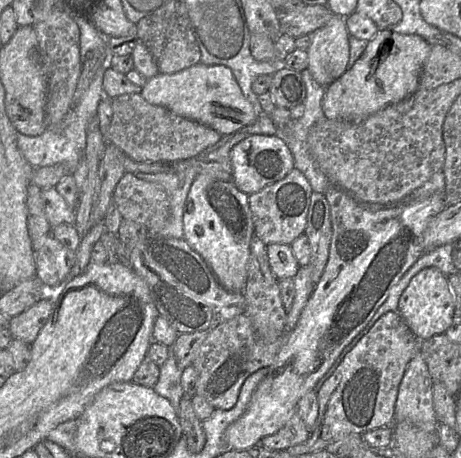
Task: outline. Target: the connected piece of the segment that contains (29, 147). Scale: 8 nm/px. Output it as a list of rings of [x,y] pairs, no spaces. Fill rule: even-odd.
[[[105,67],[98,69],[74,113],[68,116],[68,120],[66,118],[60,125],[48,127],[39,136],[27,136],[17,131],[18,148],[30,165],[34,168],[42,168],[63,164],[73,175],[73,172],[77,169],[80,161],[84,157],[87,127],[91,121],[96,120],[98,104],[104,98],[102,83],[106,69]]]

